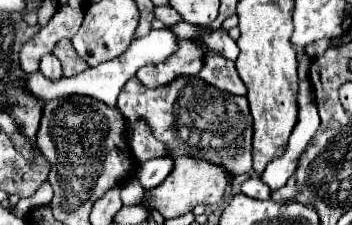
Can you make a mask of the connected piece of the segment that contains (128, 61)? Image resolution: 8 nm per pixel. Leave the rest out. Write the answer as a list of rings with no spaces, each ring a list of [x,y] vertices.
[[[170,28],[150,30],[146,36],[132,40],[130,48],[122,56],[118,56],[114,60],[102,62],[100,66],[94,66],[94,68],[88,68],[82,74],[78,74],[78,76],[70,76],[70,78],[64,76],[64,78],[58,78],[58,80],[50,80],[50,78],[42,76],[42,72],[38,70],[38,72],[28,74],[24,78],[24,86],[26,86],[26,90],[28,90],[30,96],[34,96],[36,100],[44,100],[44,102],[50,102],[50,100],[56,100],[56,98],[68,98],[68,96],[90,96],[90,98],[100,100],[106,106],[114,108],[116,106],[116,98],[118,98],[120,90],[124,88],[124,84],[132,76],[136,76],[136,72],[142,66],[164,62],[164,58],[168,58],[170,54],[176,52],[176,46],[178,46],[178,38],[172,34]]]

